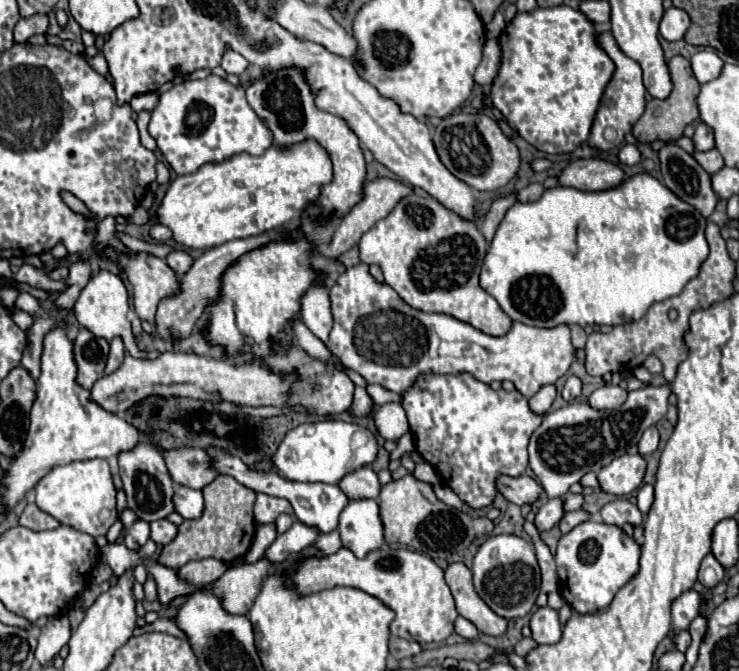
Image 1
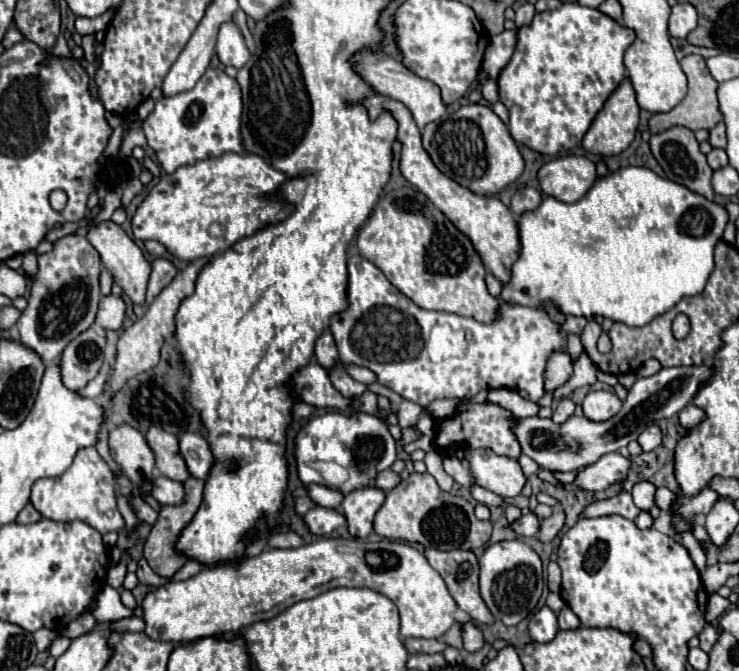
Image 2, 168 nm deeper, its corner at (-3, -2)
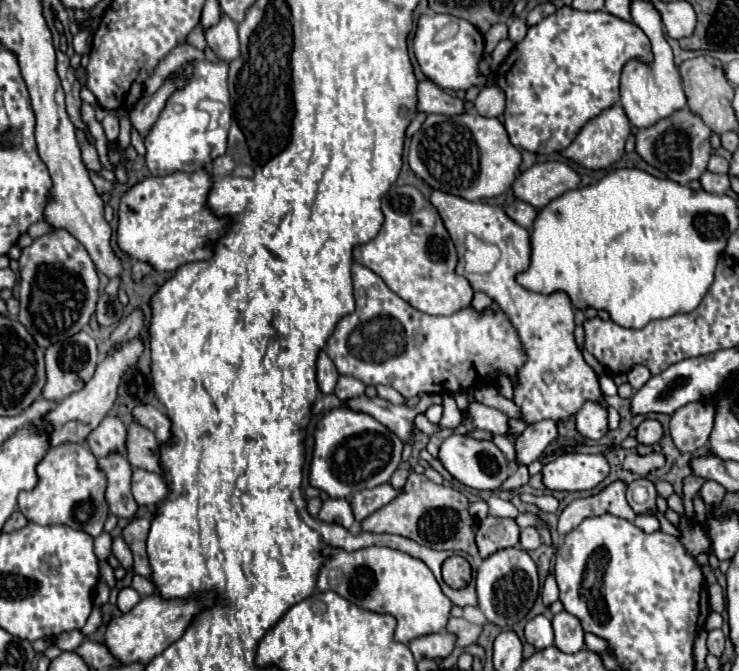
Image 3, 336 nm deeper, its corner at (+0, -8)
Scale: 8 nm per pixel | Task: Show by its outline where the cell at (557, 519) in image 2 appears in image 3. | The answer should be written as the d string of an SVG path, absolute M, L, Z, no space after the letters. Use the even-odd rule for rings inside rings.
M528 526L528 528L522 528L520 530L520 548L522 550L536 550L540 546L540 534L536 528Z

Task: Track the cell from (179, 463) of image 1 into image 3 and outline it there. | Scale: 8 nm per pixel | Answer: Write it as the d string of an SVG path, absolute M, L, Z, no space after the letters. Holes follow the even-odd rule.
M132 422L126 426L126 456L134 468L144 468L156 474L160 472L158 440L148 428Z

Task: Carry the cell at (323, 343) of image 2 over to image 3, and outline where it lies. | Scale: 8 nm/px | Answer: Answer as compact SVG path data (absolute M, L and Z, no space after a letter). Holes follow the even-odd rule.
M320 352L320 356L318 356L316 374L318 374L318 386L320 386L322 394L332 394L336 380L338 380L338 372L336 372L336 366L332 364L332 360L326 356L326 352Z

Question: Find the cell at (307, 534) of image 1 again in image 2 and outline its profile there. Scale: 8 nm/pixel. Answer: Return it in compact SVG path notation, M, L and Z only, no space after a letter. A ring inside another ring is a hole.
M311 508L305 514L305 526L311 534L315 536L331 536L335 528L345 524L345 518L341 512L337 510L327 510L327 508Z

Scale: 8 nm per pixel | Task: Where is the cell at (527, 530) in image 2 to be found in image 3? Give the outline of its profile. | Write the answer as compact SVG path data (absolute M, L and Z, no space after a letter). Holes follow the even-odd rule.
M488 516L488 518L480 520L478 532L476 532L478 554L480 554L480 558L488 558L490 554L494 554L502 548L518 546L518 538L520 538L520 528L516 526L514 520Z

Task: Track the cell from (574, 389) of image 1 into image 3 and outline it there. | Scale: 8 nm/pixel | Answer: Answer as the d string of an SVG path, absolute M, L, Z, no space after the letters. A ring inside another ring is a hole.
M542 420L542 422L536 422L536 424L526 426L526 430L514 442L516 462L528 466L530 462L538 460L544 454L546 446L556 436L558 436L558 426L552 420Z

